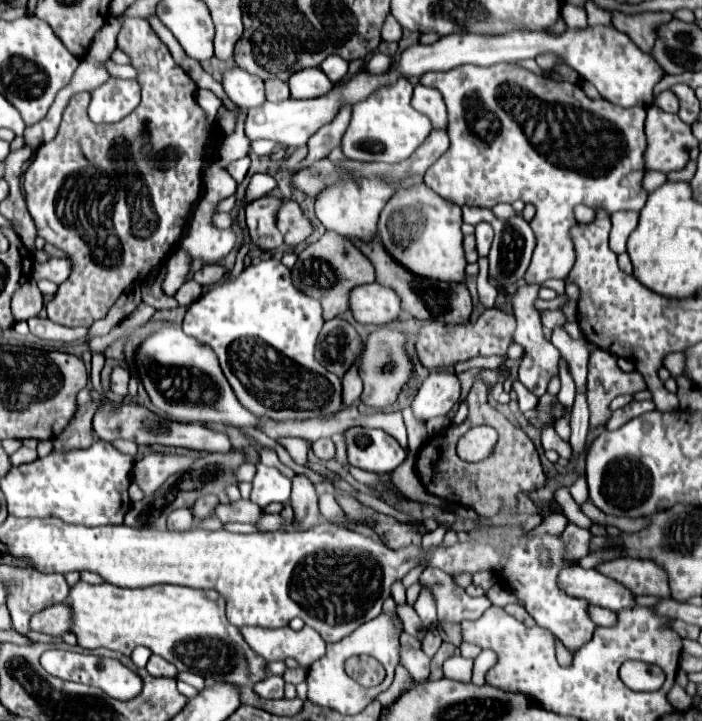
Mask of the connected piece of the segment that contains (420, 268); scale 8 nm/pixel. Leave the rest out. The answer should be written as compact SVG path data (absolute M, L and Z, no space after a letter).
M418 186L410 192L400 192L380 212L378 234L386 250L404 264L410 272L432 280L462 282L466 278L464 250L462 250L462 212L460 206L440 198L434 190Z

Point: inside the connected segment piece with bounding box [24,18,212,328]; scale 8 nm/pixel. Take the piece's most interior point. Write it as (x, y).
(77, 189)

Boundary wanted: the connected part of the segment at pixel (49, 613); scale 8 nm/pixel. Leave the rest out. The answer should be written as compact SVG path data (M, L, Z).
M62 602L46 608L44 612L38 612L38 616L30 620L30 628L50 636L62 636L64 632L72 630L72 622L72 608L66 602Z

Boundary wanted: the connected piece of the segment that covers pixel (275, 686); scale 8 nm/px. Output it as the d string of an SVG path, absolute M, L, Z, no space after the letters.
M268 676L254 686L254 692L266 700L280 700L284 698L284 680L282 676Z

